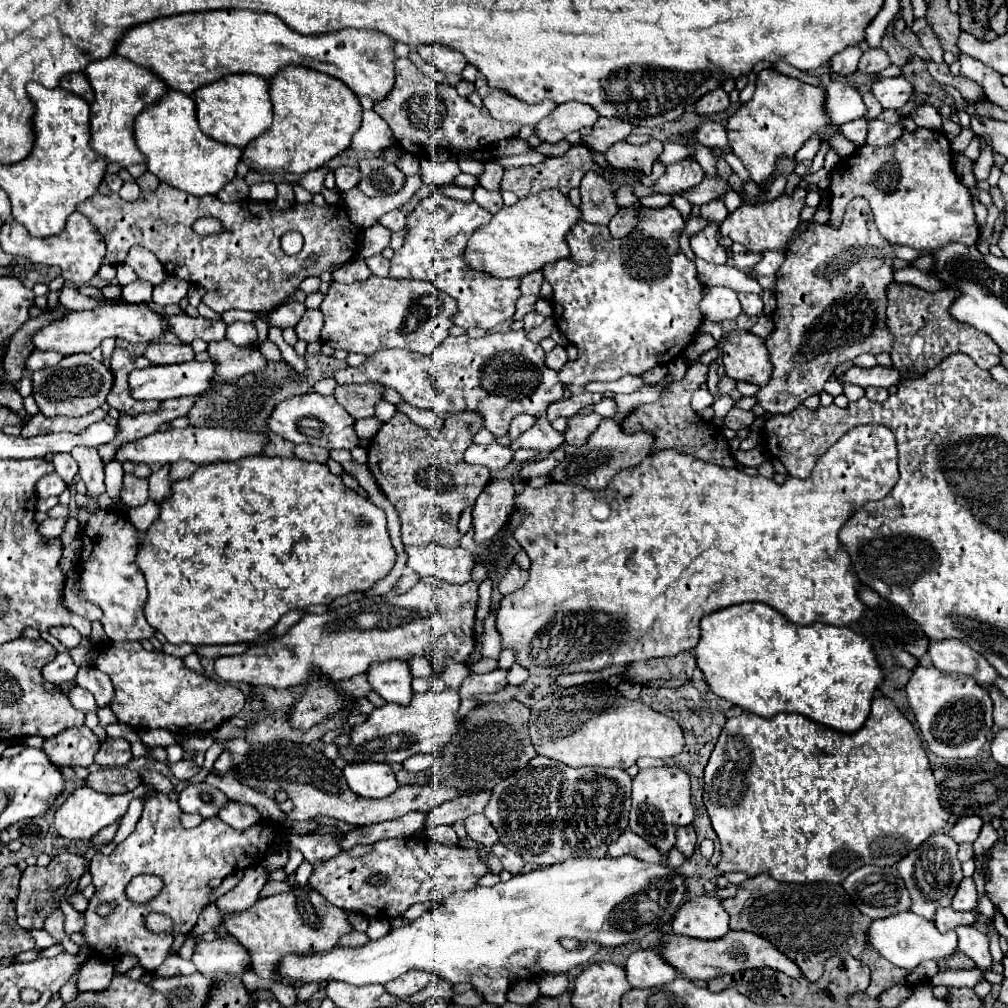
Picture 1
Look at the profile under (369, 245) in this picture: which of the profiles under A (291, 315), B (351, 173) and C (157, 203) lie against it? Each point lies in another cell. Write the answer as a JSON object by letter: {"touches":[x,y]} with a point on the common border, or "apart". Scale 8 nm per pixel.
{"A":"apart","B":"apart","C":{"touches":[358,243]}}

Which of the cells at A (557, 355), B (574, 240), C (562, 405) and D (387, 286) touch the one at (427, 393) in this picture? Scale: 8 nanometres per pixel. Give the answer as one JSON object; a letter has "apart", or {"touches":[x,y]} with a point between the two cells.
{"A":{"touches":[547,364]},"B":{"touches":[559,379]},"C":{"touches":[551,403]},"D":{"touches":[410,350]}}

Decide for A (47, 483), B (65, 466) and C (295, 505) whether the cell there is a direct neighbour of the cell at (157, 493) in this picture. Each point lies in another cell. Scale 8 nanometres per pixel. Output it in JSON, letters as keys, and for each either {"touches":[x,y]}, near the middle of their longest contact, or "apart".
{"A":"apart","B":"apart","C":{"touches":[171,493]}}

